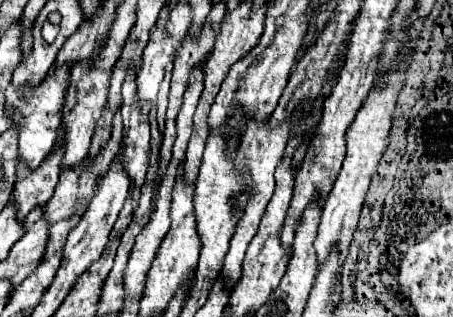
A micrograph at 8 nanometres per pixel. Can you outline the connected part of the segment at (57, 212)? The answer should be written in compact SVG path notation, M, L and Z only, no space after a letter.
M116 113L114 117L114 125L112 125L112 137L110 137L110 143L104 147L104 153L100 157L96 157L96 161L92 161L92 165L88 165L88 169L82 169L80 165L76 165L76 169L72 171L64 171L60 175L60 181L56 185L56 191L54 195L50 197L50 201L44 205L44 221L48 225L52 223L58 223L58 221L66 221L66 219L72 219L74 215L84 215L88 211L88 205L94 197L94 191L96 191L96 183L100 177L104 177L104 171L110 169L110 161L114 159L116 155L116 145L120 145L120 113Z

